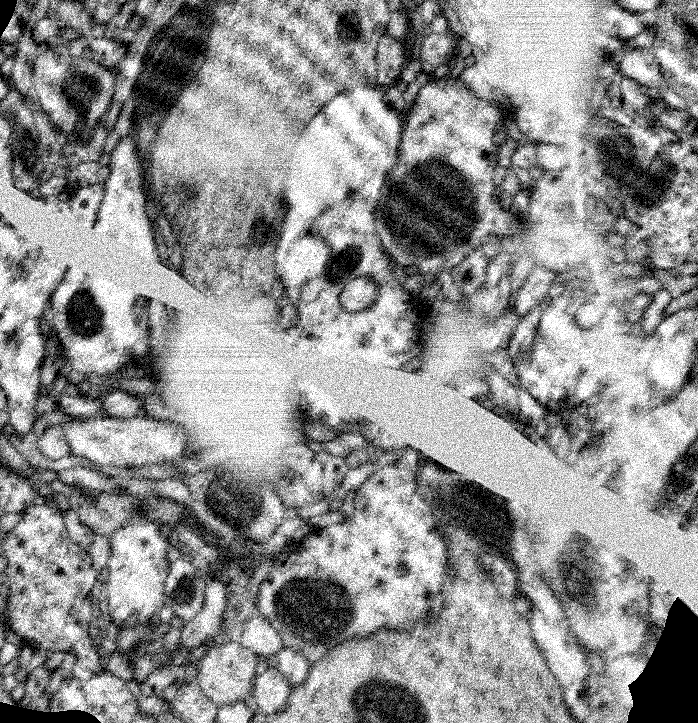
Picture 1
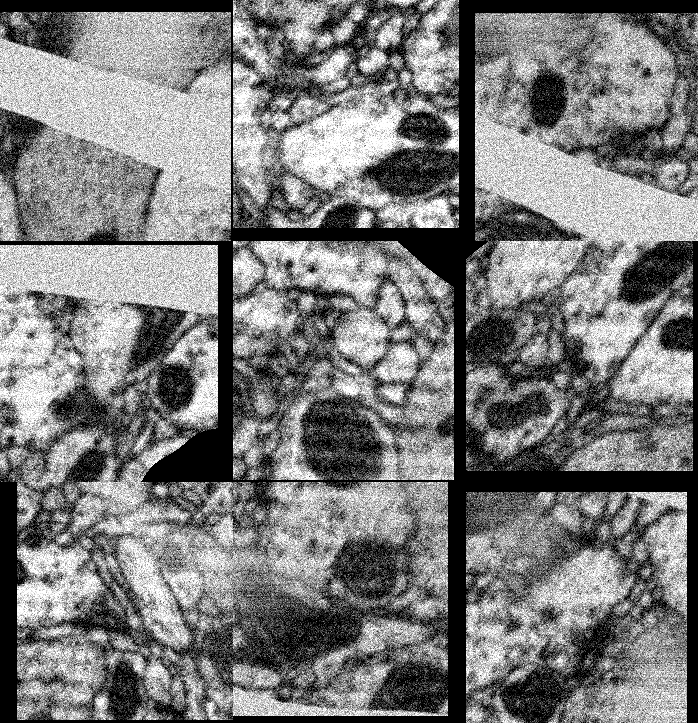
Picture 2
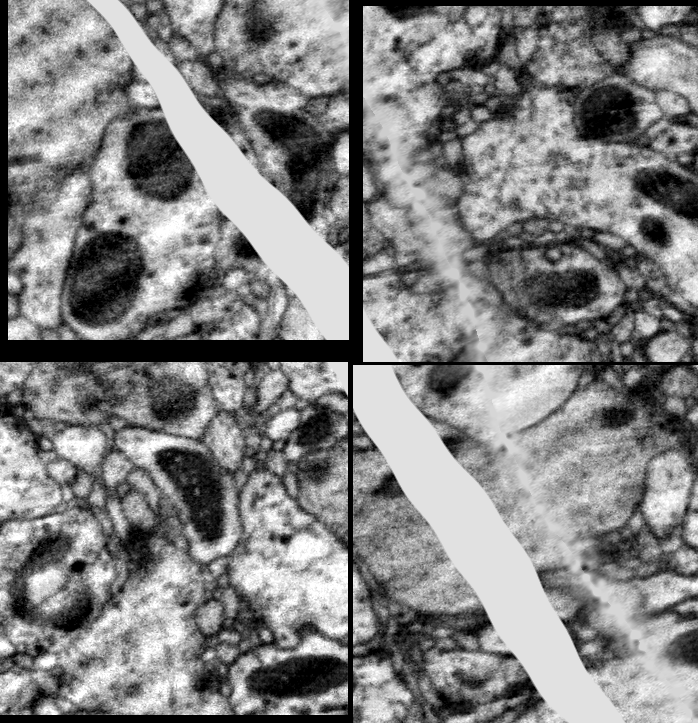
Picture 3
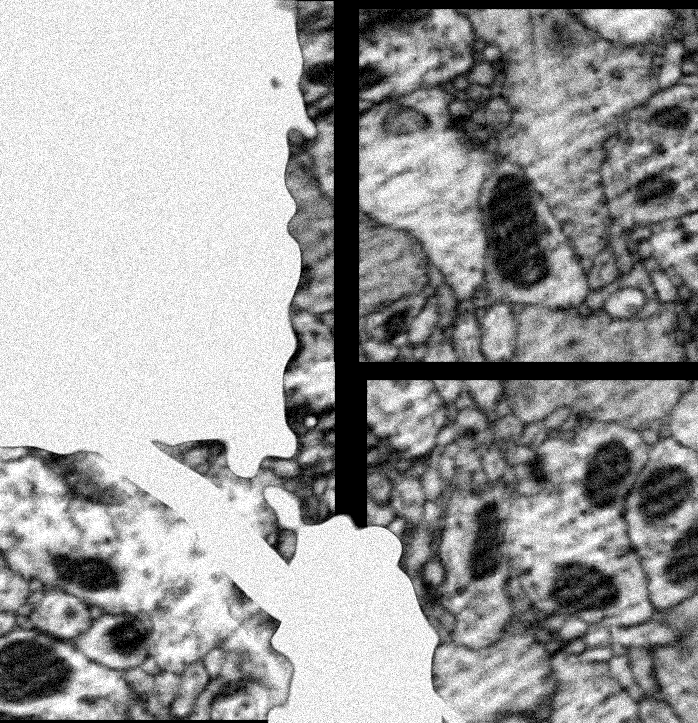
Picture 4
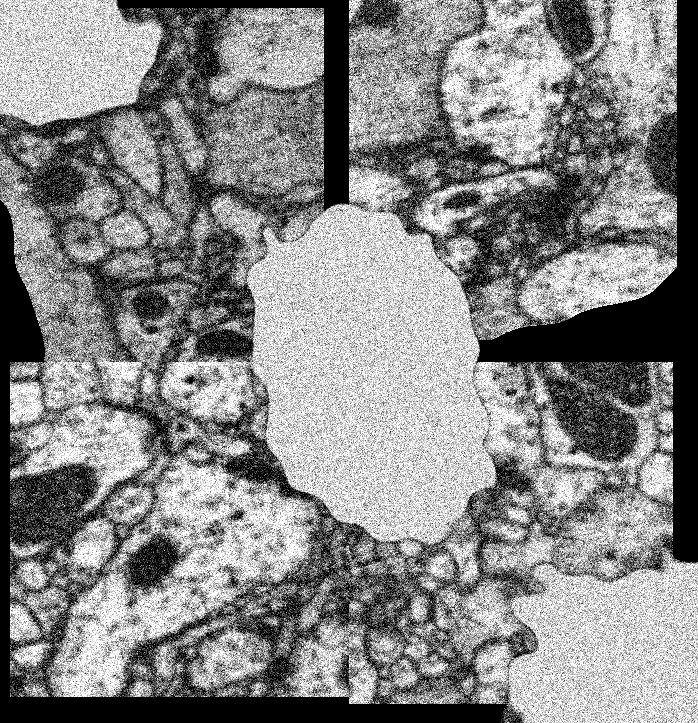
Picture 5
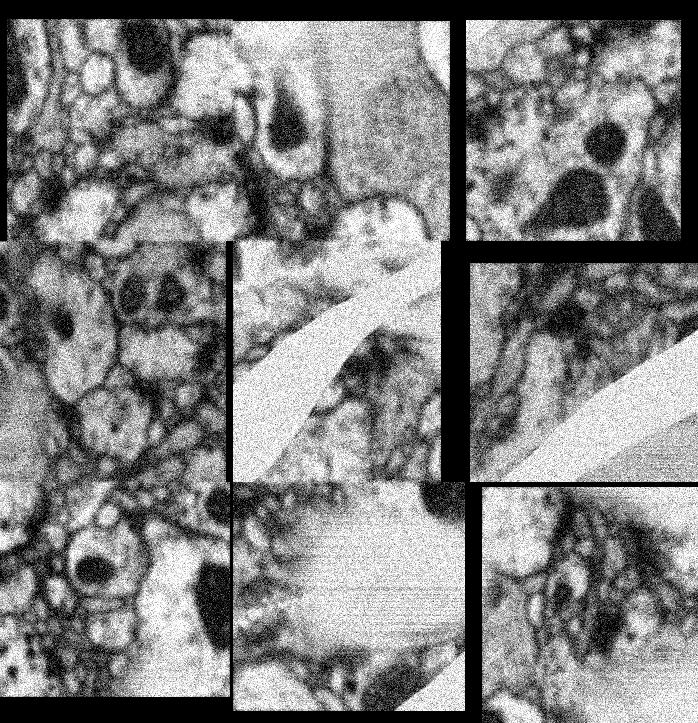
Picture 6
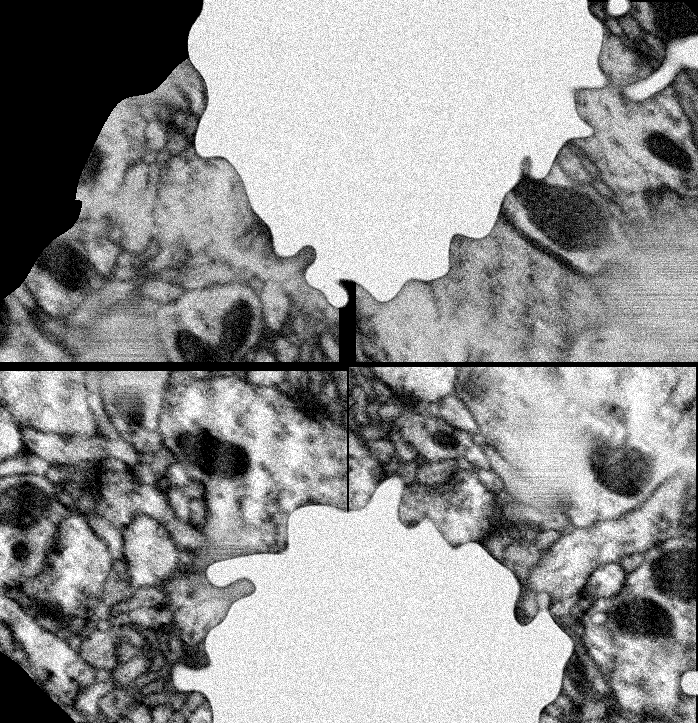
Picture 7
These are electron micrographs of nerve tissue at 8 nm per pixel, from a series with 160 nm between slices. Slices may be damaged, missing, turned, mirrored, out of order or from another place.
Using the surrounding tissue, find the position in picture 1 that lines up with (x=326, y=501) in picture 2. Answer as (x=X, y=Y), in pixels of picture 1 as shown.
(x=377, y=573)

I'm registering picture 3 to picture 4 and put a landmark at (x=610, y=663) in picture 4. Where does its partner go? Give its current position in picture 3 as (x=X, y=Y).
(x=167, y=43)

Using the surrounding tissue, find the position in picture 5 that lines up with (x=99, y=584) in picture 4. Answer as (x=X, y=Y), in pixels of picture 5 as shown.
(x=131, y=566)

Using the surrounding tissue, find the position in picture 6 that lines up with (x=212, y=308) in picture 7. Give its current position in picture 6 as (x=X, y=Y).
(x=97, y=550)

